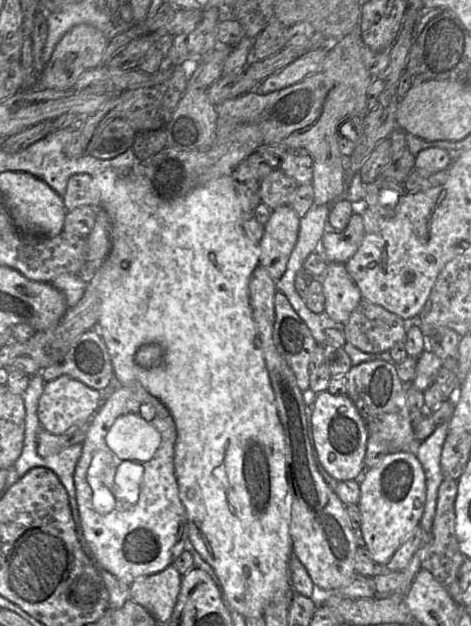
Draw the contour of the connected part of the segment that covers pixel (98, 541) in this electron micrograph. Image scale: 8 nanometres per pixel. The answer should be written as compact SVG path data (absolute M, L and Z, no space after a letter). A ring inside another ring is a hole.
M118 385L91 417L89 429L82 442L82 452L74 472L74 485L83 535L91 550L92 560L96 567L110 572L128 585L136 579L160 572L174 563L175 559L189 544L187 516L185 508L179 499L179 488L174 470L174 445L176 437L177 432L174 420L169 410L159 399L147 392L145 388L129 389L125 386ZM138 404L140 404L140 407L147 407L146 412L152 412L154 414L151 421L147 421L140 415Z

